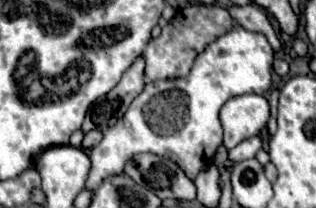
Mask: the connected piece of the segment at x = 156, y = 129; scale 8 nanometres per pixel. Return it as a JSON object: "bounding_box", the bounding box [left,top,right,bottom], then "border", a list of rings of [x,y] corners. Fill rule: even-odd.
{"bounding_box":[86,23,274,191],"border":[[[234,23],[228,33],[216,37],[212,45],[204,47],[188,77],[146,83],[144,91],[136,95],[128,107],[128,113],[124,113],[124,117],[106,131],[104,139],[90,149],[92,171],[88,175],[86,189],[96,191],[104,179],[124,173],[128,157],[134,157],[136,153],[154,153],[172,159],[190,179],[194,179],[200,169],[204,169],[206,161],[214,157],[218,143],[222,143],[222,125],[218,117],[222,105],[240,95],[264,95],[270,91],[272,59],[274,51],[262,33],[252,33]],[[176,95],[184,99],[174,105]]]}

